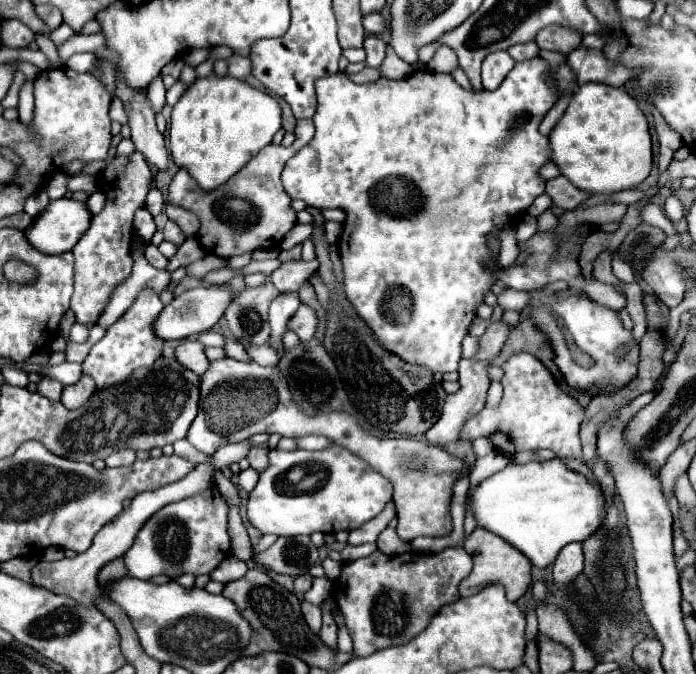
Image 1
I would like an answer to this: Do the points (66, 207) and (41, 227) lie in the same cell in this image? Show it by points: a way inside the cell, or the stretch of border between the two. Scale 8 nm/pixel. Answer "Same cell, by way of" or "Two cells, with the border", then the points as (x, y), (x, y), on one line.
Same cell, by way of (53, 217)

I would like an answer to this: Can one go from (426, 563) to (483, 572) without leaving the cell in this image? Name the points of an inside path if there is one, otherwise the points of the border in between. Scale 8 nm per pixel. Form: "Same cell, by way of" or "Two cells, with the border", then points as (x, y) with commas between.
Two cells, with the border (460, 597), (460, 582), (467, 578), (473, 570), (472, 557), (463, 547)

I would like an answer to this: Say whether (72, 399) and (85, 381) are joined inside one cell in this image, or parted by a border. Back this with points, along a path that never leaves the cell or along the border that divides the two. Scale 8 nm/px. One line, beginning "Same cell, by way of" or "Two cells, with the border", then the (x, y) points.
Same cell, by way of (87, 391)

